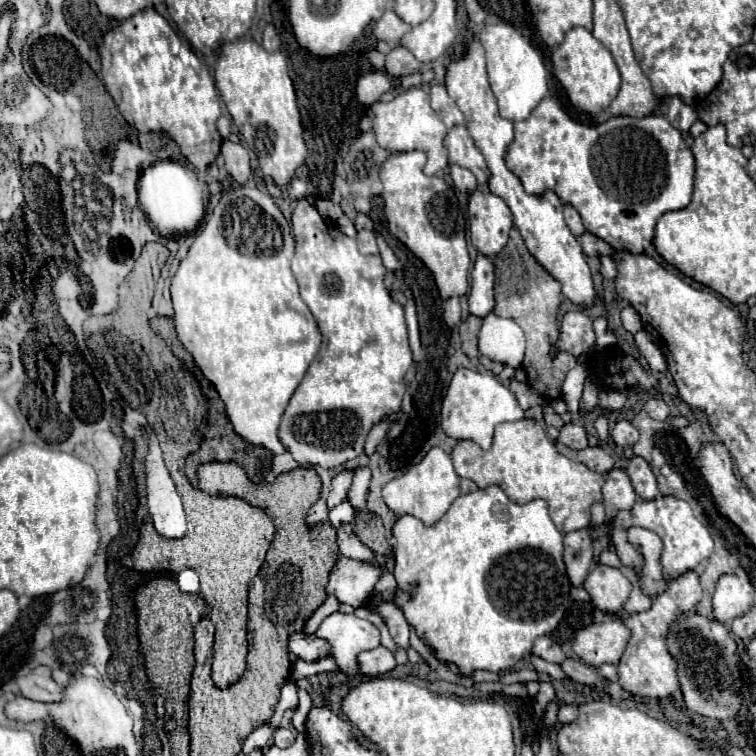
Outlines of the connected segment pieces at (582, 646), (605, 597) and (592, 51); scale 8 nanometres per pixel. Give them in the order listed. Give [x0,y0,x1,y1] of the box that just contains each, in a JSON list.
[[573,620,631,668],[585,564,633,616],[551,28,621,114]]

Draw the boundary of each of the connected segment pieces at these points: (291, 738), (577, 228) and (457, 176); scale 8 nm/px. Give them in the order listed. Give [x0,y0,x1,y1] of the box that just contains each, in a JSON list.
[[273,728,295,748],[565,204,585,236],[451,164,479,192]]

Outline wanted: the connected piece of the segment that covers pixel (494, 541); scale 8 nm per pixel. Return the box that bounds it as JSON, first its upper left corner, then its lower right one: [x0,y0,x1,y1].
[393,486,571,676]

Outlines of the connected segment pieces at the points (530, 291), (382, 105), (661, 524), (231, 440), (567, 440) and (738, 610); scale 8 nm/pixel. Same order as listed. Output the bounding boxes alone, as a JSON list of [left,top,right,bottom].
[[495,228,577,398],[371,88,447,176],[613,496,713,580],[184,376,273,488],[557,424,587,450],[713,574,753,624]]

